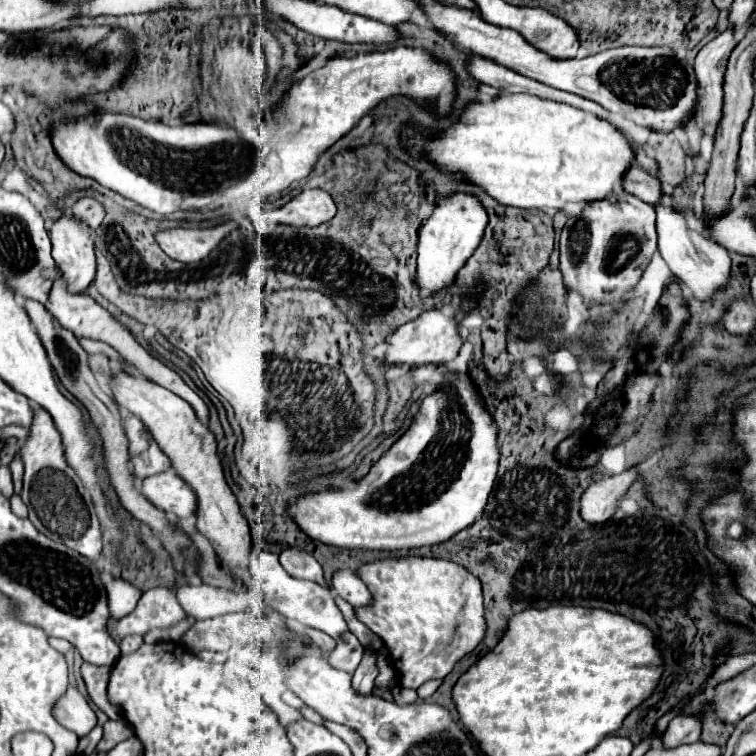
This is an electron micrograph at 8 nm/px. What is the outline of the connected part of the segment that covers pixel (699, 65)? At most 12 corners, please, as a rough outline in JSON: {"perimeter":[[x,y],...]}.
{"perimeter":[[732,27],[694,59],[706,135],[720,121],[722,75],[738,45]]}

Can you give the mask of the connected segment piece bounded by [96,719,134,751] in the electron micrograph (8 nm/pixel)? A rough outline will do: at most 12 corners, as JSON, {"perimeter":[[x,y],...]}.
{"perimeter":[[124,719],[106,721],[98,751],[110,751],[132,735]]}

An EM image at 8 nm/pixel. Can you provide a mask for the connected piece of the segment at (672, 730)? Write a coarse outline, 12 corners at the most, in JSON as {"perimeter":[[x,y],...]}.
{"perimeter":[[674,717],[664,733],[664,747],[696,743],[700,721]]}

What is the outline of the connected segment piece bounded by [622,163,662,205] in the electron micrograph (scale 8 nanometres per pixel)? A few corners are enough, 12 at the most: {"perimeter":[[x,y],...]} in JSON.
{"perimeter":[[632,163],[622,177],[624,191],[656,203],[660,181]]}

